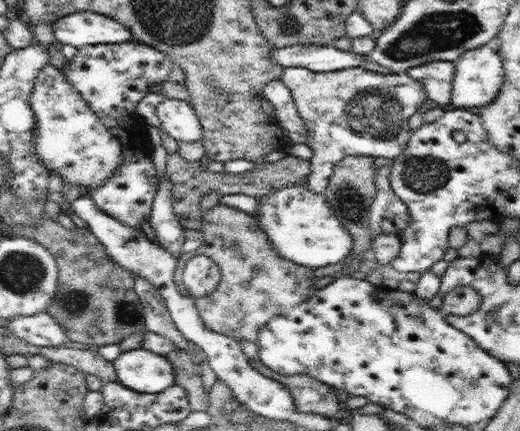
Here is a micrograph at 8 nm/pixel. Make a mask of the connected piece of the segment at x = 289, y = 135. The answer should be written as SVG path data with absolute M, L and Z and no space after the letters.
M280 79L267 83L263 90L263 97L273 106L276 122L280 124L280 128L283 128L286 142L309 145L307 127L299 115L287 85Z

